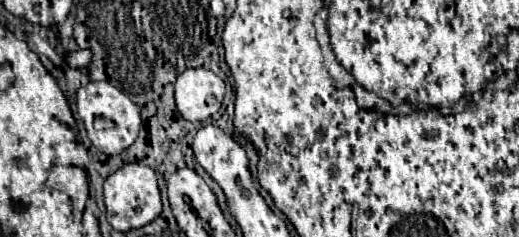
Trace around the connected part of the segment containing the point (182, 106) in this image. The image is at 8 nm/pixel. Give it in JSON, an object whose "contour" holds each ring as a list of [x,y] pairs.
{"contour":[[[189,68],[177,76],[175,104],[177,112],[189,122],[211,118],[223,102],[225,82],[205,68]]]}

